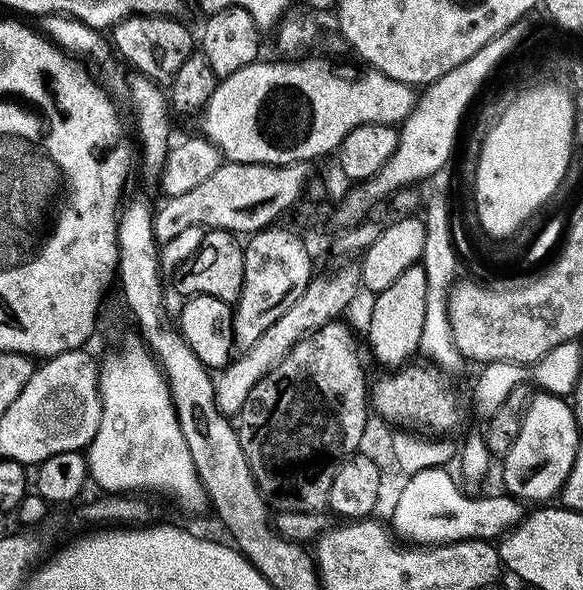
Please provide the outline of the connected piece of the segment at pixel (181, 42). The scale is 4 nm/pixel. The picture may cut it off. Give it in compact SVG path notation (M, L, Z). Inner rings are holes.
M130 16L115 24L112 29L112 48L134 67L135 73L146 76L155 82L168 82L180 70L184 58L195 51L196 40L190 37L190 32L178 21L178 18L168 16Z

